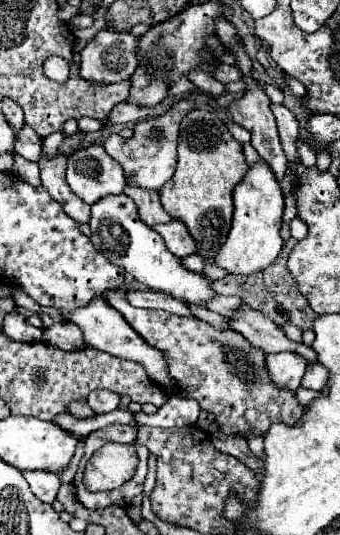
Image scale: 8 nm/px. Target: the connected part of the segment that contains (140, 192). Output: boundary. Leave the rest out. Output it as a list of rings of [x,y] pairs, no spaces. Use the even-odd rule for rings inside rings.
[[[127,185],[123,193],[135,201],[141,221],[147,223],[149,227],[155,227],[155,225],[159,225],[163,221],[171,221],[171,215],[167,215],[167,211],[163,209],[157,191],[145,191],[141,187]]]

